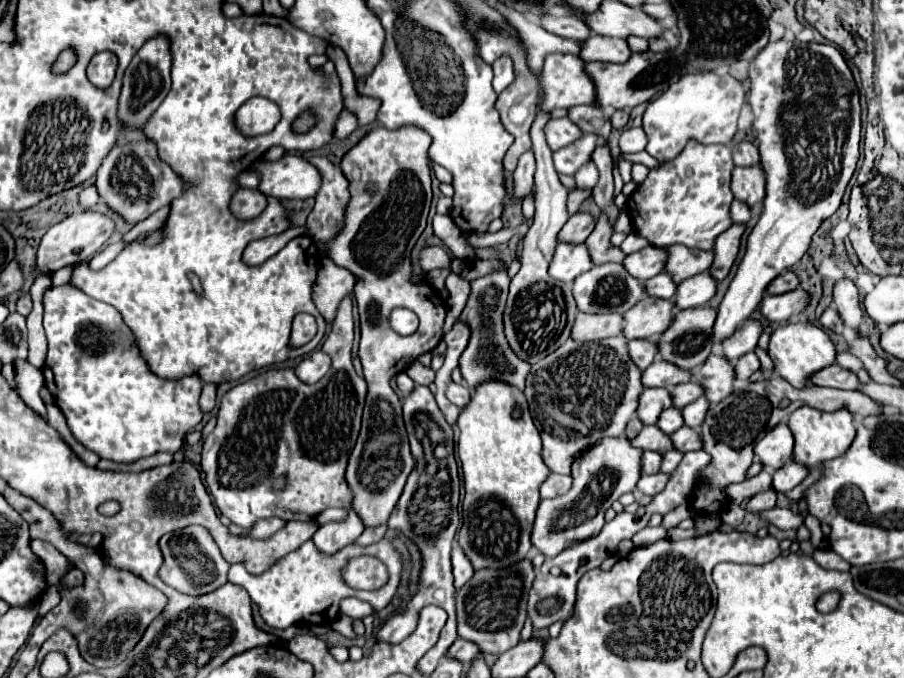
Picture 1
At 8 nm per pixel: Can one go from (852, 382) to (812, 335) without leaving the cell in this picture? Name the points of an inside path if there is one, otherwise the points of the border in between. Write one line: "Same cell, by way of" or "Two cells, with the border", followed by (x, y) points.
Two cells, with the border (810, 383), (810, 378), (815, 372), (820, 372), (820, 369), (828, 368), (828, 365), (832, 365), (832, 363), (835, 363), (835, 361)

